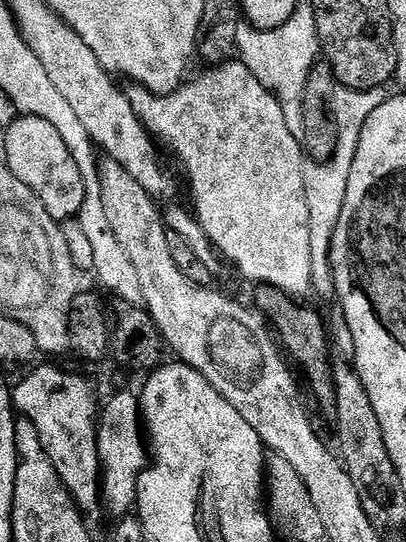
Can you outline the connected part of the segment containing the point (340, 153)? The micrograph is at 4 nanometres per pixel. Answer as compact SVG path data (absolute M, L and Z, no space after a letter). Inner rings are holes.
M341 86L329 102L331 120L334 121L337 130L337 148L330 159L331 163L317 164L315 161L308 160L303 166L307 212L310 218L311 274L309 283L313 295L322 302L334 300L334 274L329 260L329 250L332 248L333 232L337 228L338 218L341 217L342 206L345 202L346 186L361 138L361 128L364 127L366 118L388 100L389 95L385 87L358 90ZM322 284L324 284L324 292L322 292Z

